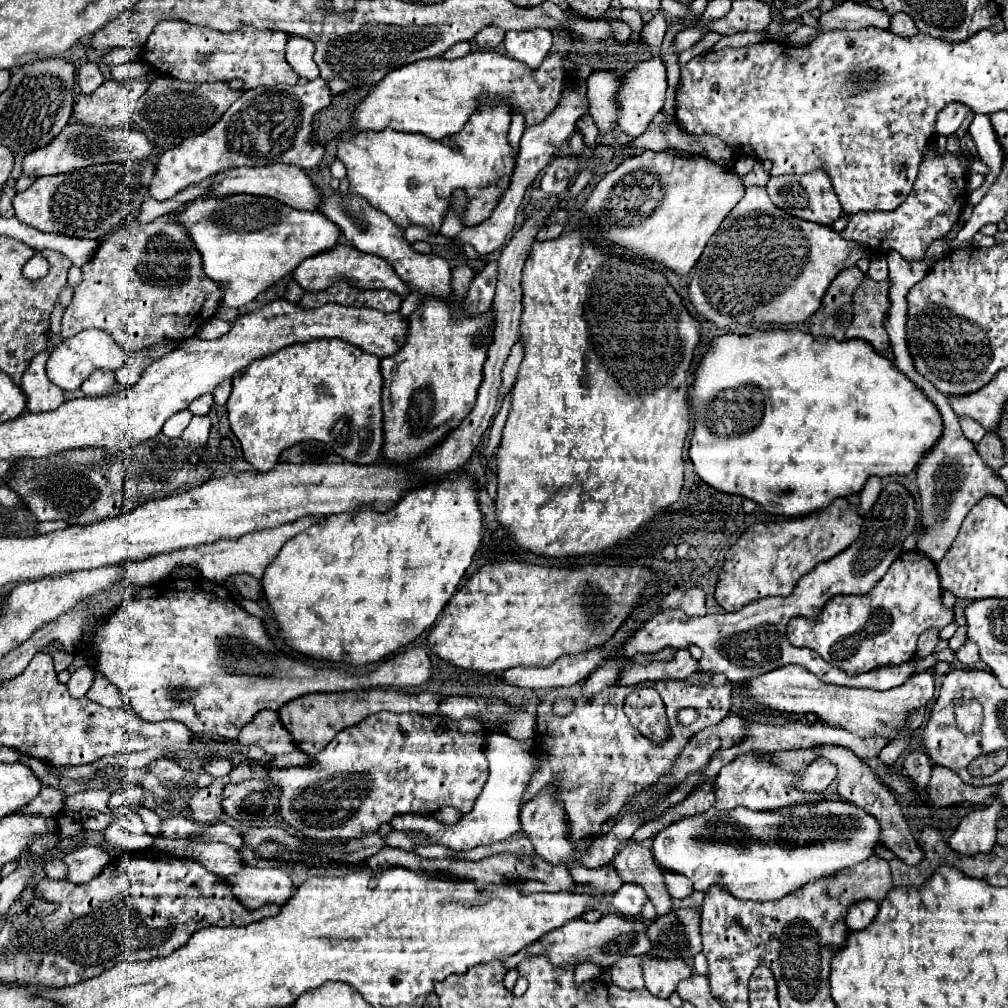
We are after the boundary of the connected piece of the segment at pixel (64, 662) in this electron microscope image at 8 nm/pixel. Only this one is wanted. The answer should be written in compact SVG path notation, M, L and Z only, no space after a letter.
M64 650L54 652L54 654L52 654L52 658L54 658L54 666L56 666L56 670L58 670L58 672L60 672L60 670L68 670L68 668L70 668L70 664L72 664L72 660L74 660L74 656L72 656L72 654L68 654L68 652L64 652Z

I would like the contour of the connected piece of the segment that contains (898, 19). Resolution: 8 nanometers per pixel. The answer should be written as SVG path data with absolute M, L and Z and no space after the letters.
M896 12L890 20L890 30L898 36L914 36L918 34L918 28L914 26L914 20L906 12Z

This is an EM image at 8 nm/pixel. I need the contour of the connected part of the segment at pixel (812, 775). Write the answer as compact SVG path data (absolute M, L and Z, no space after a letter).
M814 760L796 776L794 786L804 792L824 792L836 778L836 768L828 764L828 760Z

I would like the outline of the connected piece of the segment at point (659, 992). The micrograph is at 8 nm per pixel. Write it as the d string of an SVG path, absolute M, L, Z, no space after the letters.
M644 956L640 960L642 960L646 988L660 998L668 998L676 990L676 984L692 974L690 966L684 960L676 960L676 958L664 960L652 956Z

